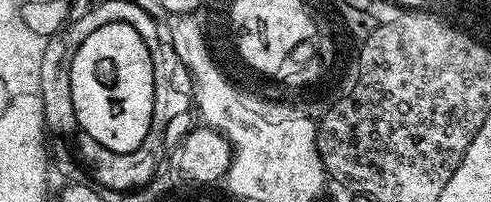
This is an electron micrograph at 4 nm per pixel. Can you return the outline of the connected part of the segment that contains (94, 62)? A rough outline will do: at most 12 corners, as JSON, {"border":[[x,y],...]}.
{"border":[[112,22],[72,60],[78,127],[136,150],[152,122],[153,60]]}

